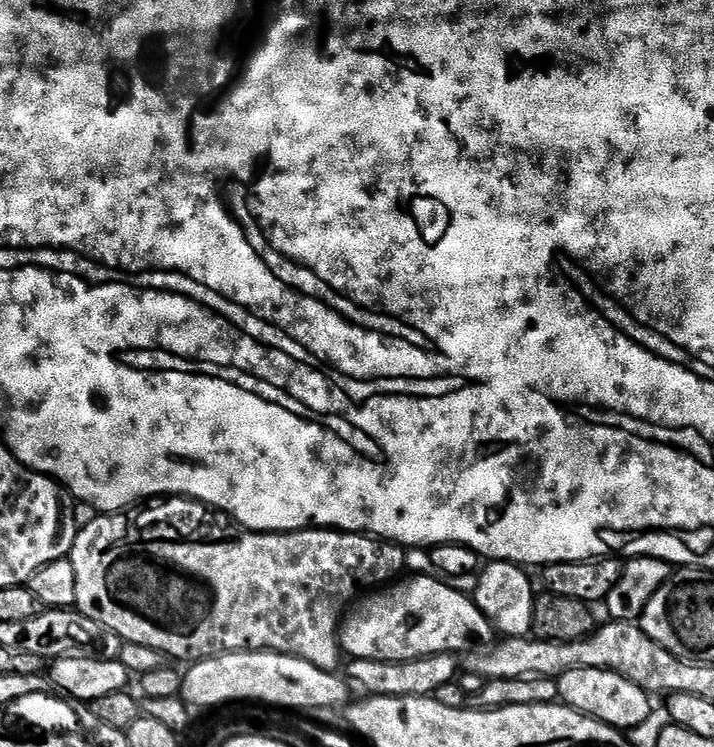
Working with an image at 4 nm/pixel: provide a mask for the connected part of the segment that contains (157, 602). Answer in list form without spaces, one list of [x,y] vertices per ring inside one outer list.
[[[100,514],[90,525],[79,529],[70,559],[76,579],[75,607],[83,616],[103,620],[105,625],[114,629],[121,641],[150,646],[154,650],[163,652],[165,657],[173,661],[188,660],[187,662],[207,660],[209,656],[222,652],[262,652],[265,650],[284,652],[287,656],[297,656],[318,666],[323,672],[336,672],[339,669],[340,656],[342,657],[340,646],[342,621],[346,615],[346,609],[361,595],[360,588],[371,589],[373,586],[387,585],[395,581],[403,573],[400,571],[405,571],[406,568],[406,552],[401,545],[358,532],[325,530],[313,526],[305,528],[301,536],[279,536],[277,532],[273,536],[268,536],[264,532],[255,532],[253,536],[248,536],[248,540],[240,540],[240,544],[216,544],[216,548],[200,548],[187,542],[140,542],[137,532],[130,530],[124,514]]]

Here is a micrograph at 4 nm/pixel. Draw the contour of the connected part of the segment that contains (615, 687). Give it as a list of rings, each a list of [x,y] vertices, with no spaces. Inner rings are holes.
[[[579,668],[570,670],[558,678],[560,700],[570,708],[576,708],[585,716],[606,722],[621,730],[629,730],[645,722],[654,707],[653,697],[622,674],[608,672],[605,668]]]

